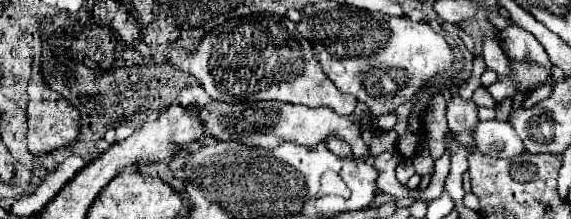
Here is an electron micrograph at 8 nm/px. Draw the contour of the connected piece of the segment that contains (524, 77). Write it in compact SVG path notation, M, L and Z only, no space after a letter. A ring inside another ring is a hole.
M510 61L512 67L514 67L514 73L516 73L516 83L522 85L524 91L528 91L528 87L532 85L542 85L544 81L550 79L550 71L538 67L538 65L530 65L530 63L514 63Z

